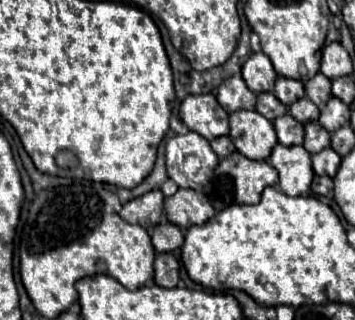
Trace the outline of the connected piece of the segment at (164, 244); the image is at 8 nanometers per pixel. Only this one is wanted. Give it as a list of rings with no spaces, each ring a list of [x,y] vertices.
[[[162,222],[154,228],[152,234],[152,244],[158,252],[172,252],[176,248],[180,248],[184,244],[184,236],[182,230],[176,224],[170,222]]]

